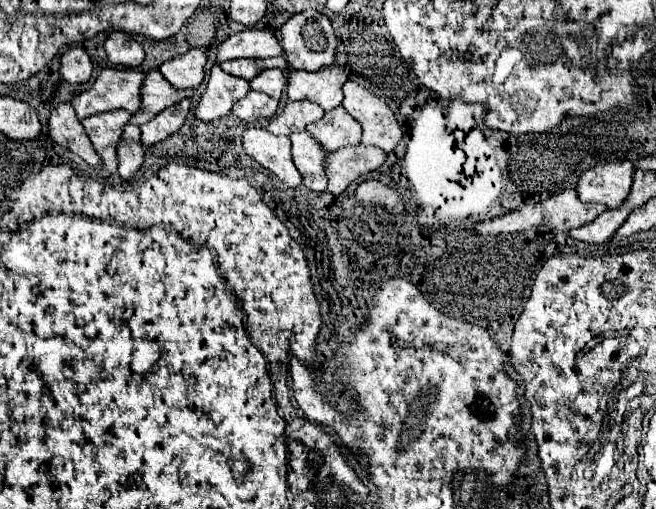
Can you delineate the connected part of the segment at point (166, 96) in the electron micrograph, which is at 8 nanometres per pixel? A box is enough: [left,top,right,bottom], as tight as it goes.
[130,71,192,125]

